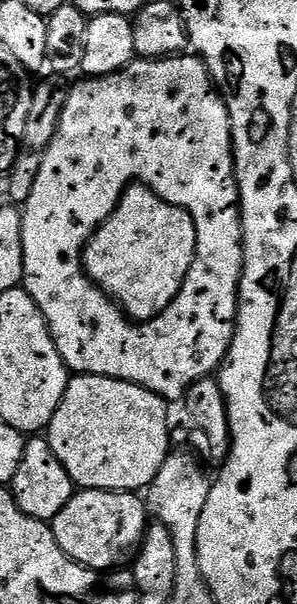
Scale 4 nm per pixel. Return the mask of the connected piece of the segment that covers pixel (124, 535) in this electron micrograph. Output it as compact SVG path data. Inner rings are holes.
M82 489L75 493L68 505L64 505L64 509L60 509L52 526L56 541L68 558L81 567L106 573L117 568L121 564L118 562L141 544L148 526L148 508L137 494L129 491Z

